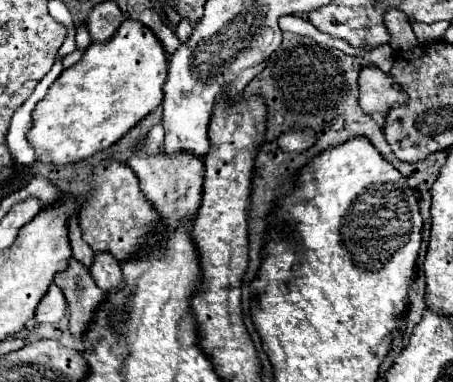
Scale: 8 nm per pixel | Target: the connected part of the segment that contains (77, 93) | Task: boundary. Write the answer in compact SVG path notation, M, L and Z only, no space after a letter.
M125 19L117 33L105 41L105 45L89 45L83 59L73 67L65 69L61 77L49 87L47 97L37 103L33 111L35 125L29 133L29 141L35 147L37 161L43 163L75 163L97 151L107 149L119 141L137 121L151 113L163 101L163 85L169 75L169 57L159 41L159 37L139 21Z

